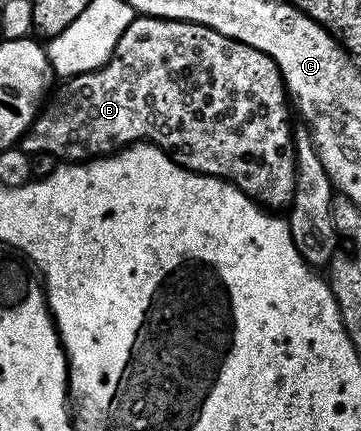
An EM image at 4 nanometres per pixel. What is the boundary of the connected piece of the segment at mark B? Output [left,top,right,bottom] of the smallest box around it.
[21,17,295,208]

